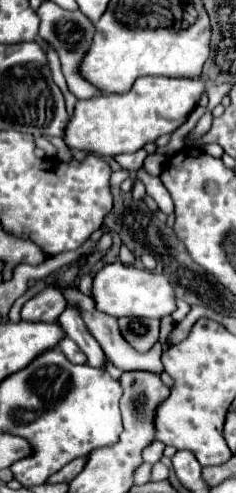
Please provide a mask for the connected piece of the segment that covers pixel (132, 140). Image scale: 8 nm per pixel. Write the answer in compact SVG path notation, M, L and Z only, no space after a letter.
M139 77L129 93L121 95L95 95L81 99L75 105L69 123L65 125L63 141L71 149L115 157L119 153L133 153L145 143L153 143L165 133L181 127L187 115L197 107L205 79L173 79L173 77Z

